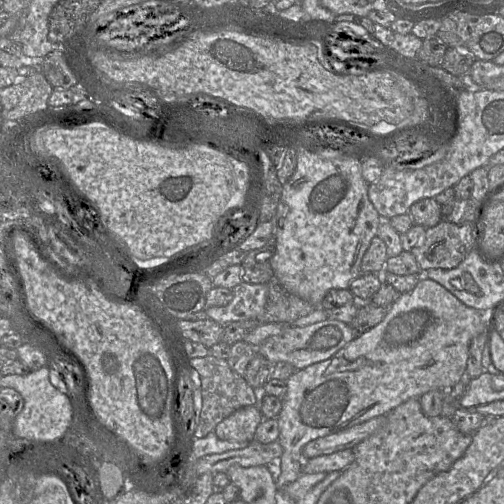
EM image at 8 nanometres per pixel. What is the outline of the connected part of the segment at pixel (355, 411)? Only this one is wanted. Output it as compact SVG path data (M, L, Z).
M421 278L416 287L406 293L402 293L397 301L395 301L388 309L385 318L375 327L369 329L363 334L357 336L354 340L348 343L345 347L340 349L331 358L312 364L304 369L298 370L287 381L287 392L282 398L282 409L278 415L279 423L279 438L278 442L283 447L283 454L275 465L276 469L276 486L278 491L285 485L296 481L303 471L303 457L302 449L310 441L324 437L333 433L348 429L354 425L368 421L380 415L386 415L389 411L396 408L403 402L411 398L420 398L423 394L436 389L449 390L458 384L466 375L467 360L469 354L470 344L476 336L488 329L493 328L493 313L487 311L480 311L463 304L447 289L439 283L428 278Z

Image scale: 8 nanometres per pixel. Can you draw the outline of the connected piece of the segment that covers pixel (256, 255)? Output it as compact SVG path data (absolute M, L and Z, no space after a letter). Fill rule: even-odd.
M274 237L262 248L248 252L241 263L242 282L249 284L267 284L274 278L272 259L276 252Z

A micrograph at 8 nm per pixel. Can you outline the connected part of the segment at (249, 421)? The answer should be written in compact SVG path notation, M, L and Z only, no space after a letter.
M257 406L242 407L217 424L214 432L220 440L253 442L263 419Z

